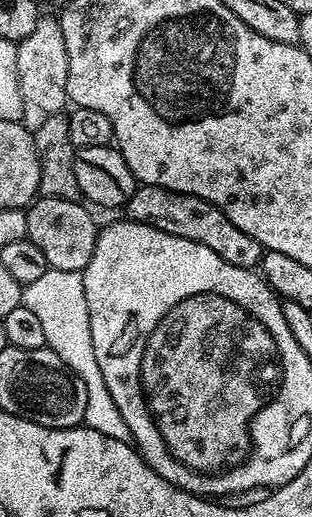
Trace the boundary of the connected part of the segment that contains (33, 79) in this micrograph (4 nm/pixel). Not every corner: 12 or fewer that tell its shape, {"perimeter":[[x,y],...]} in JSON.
{"perimeter":[[60,18],[17,44],[19,93],[46,116],[69,103]]}

